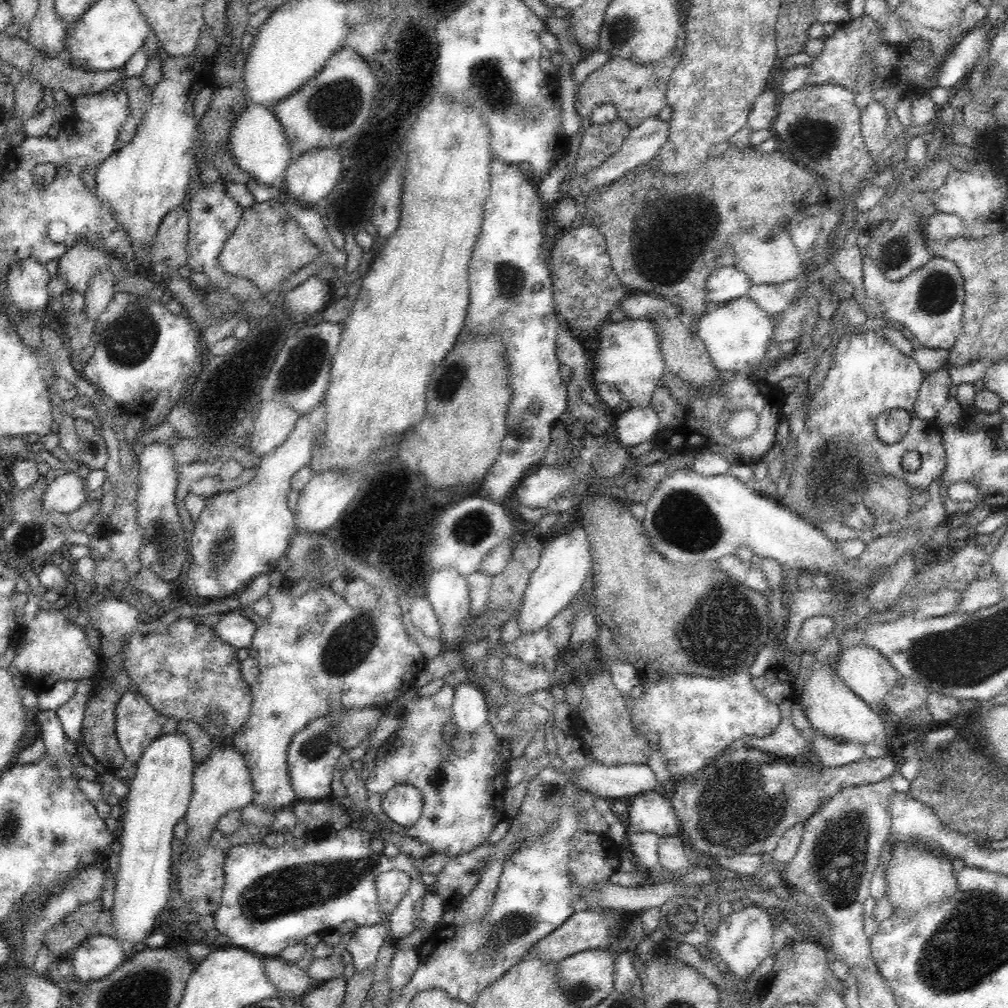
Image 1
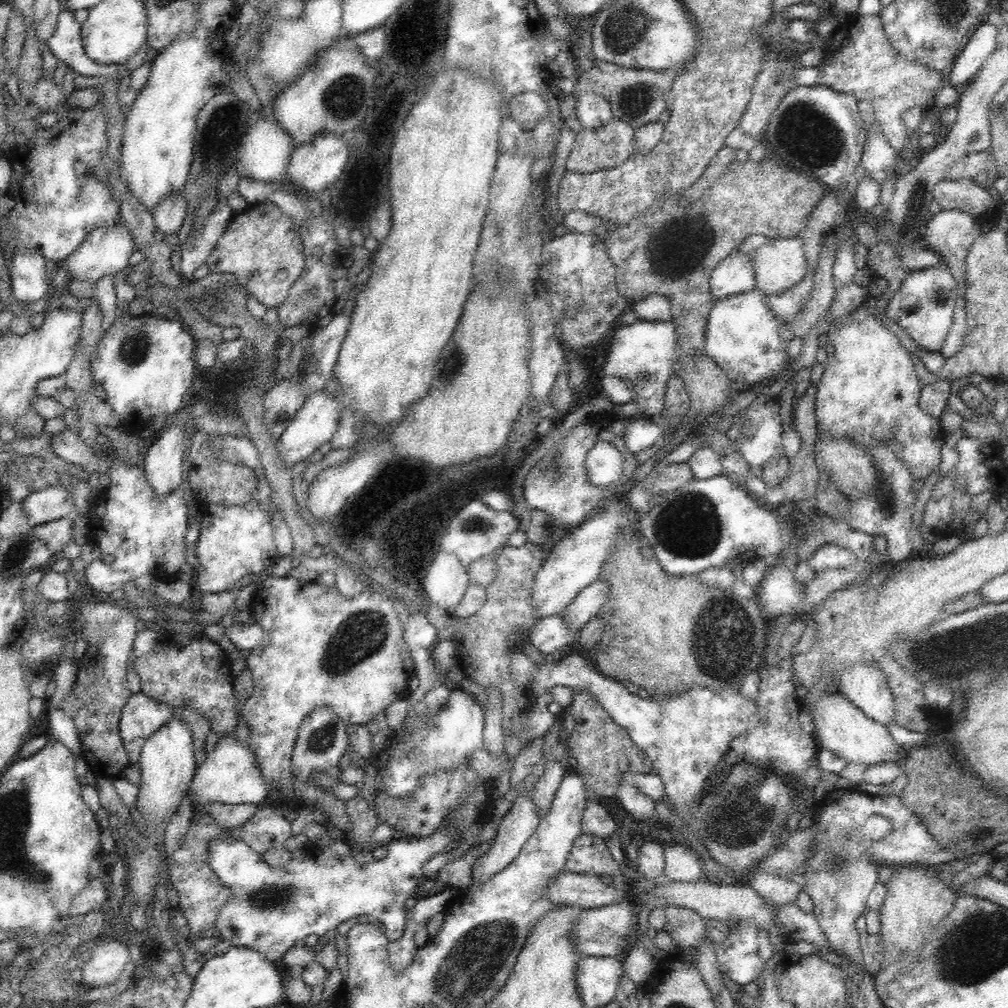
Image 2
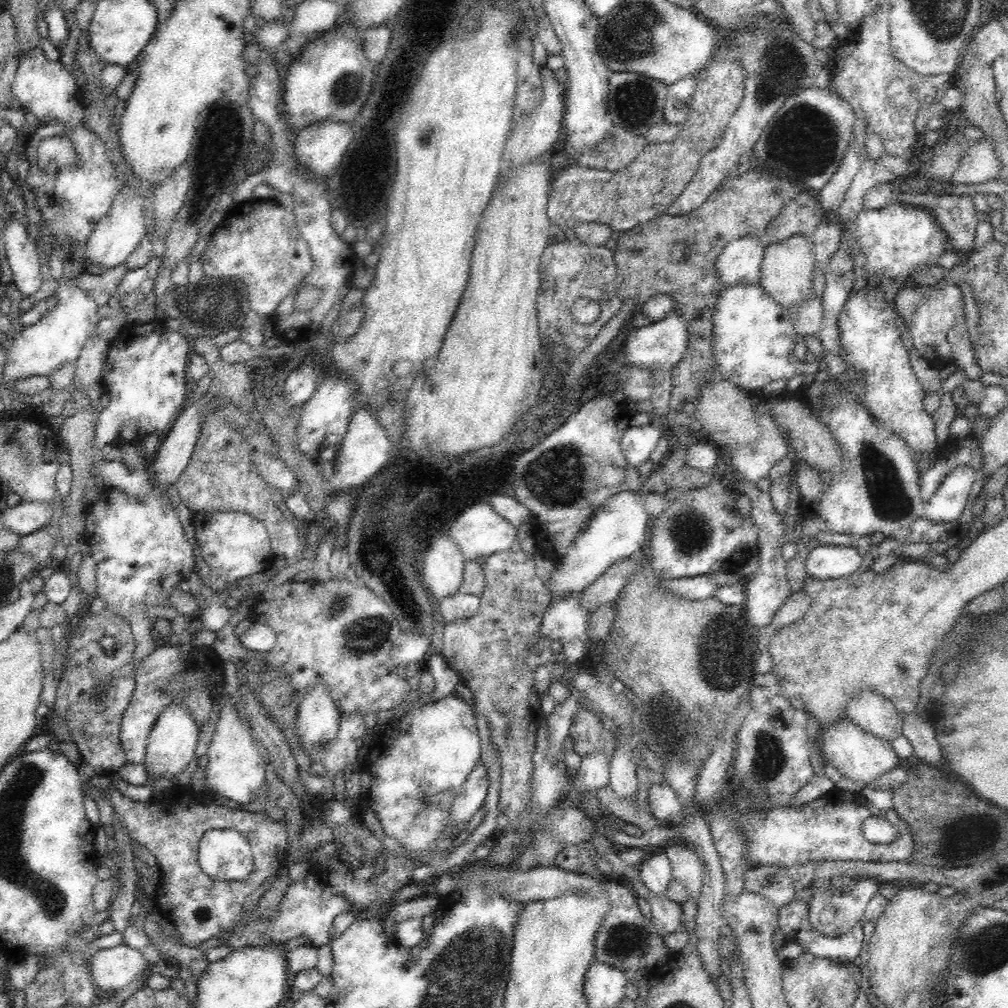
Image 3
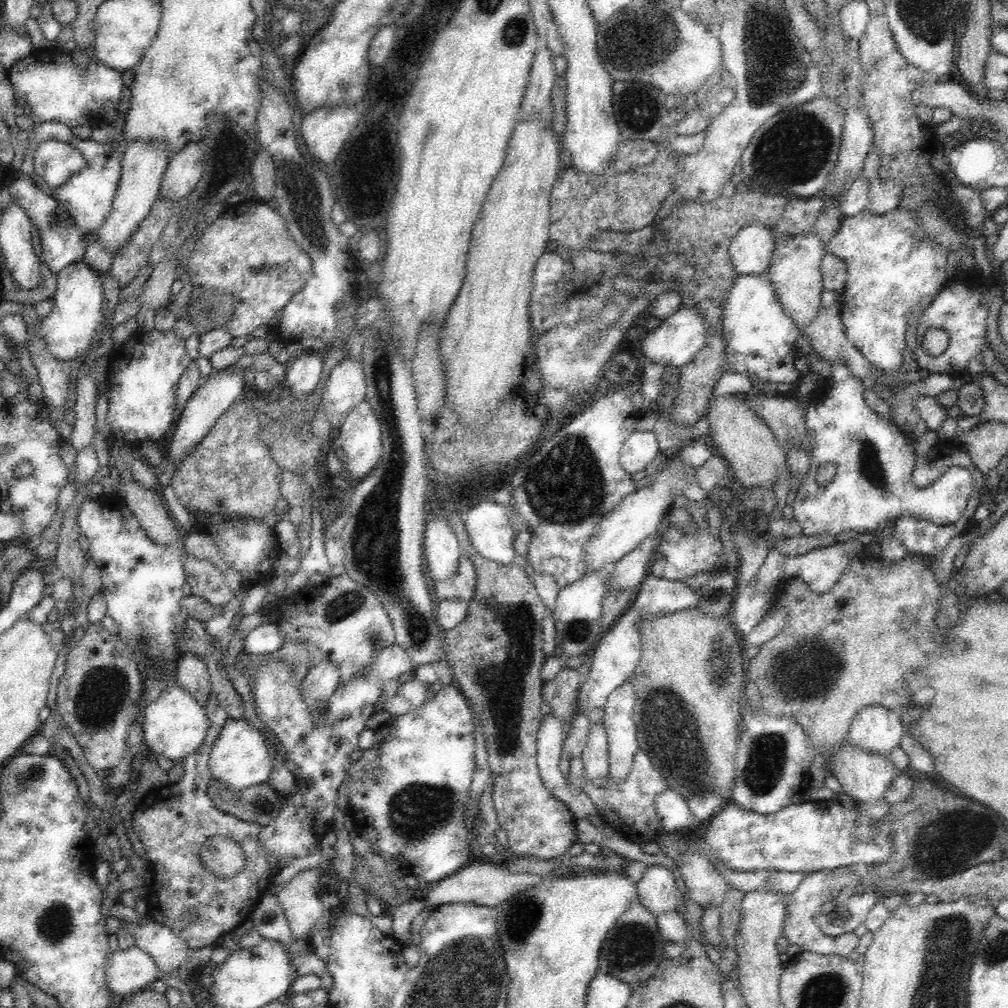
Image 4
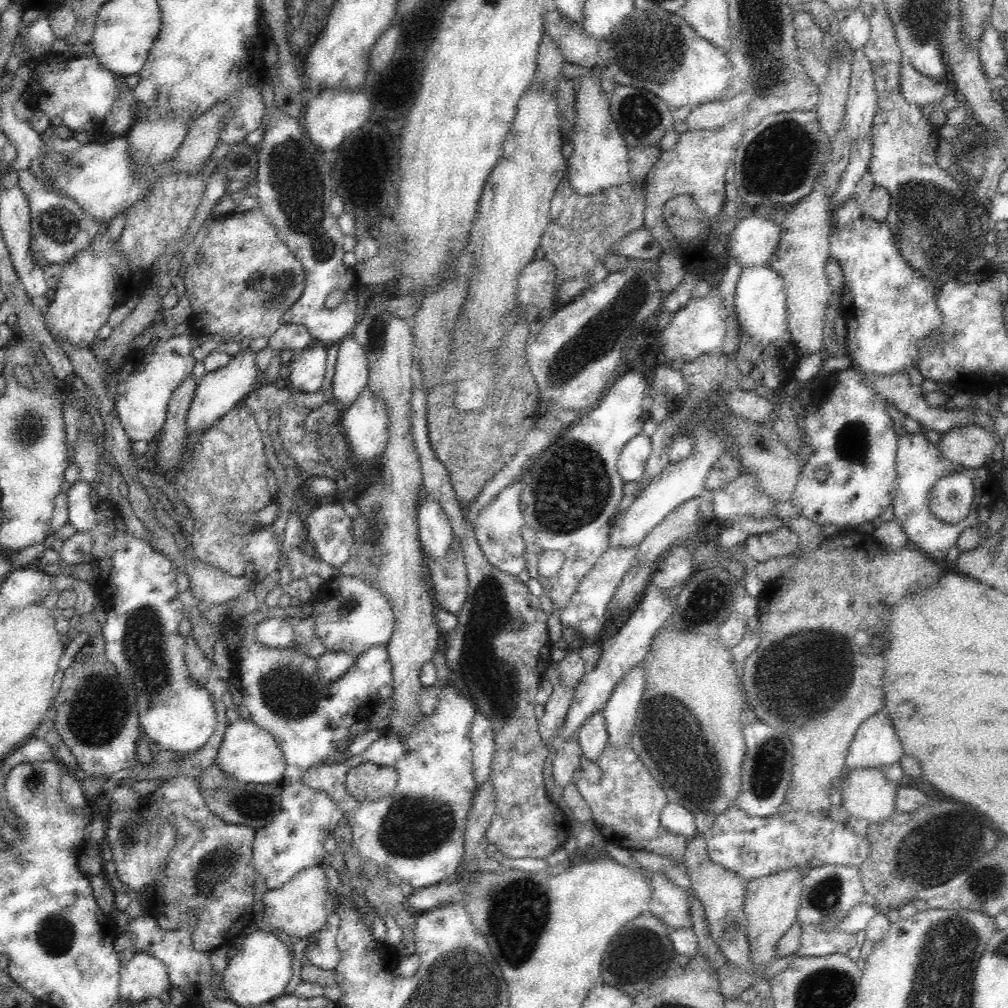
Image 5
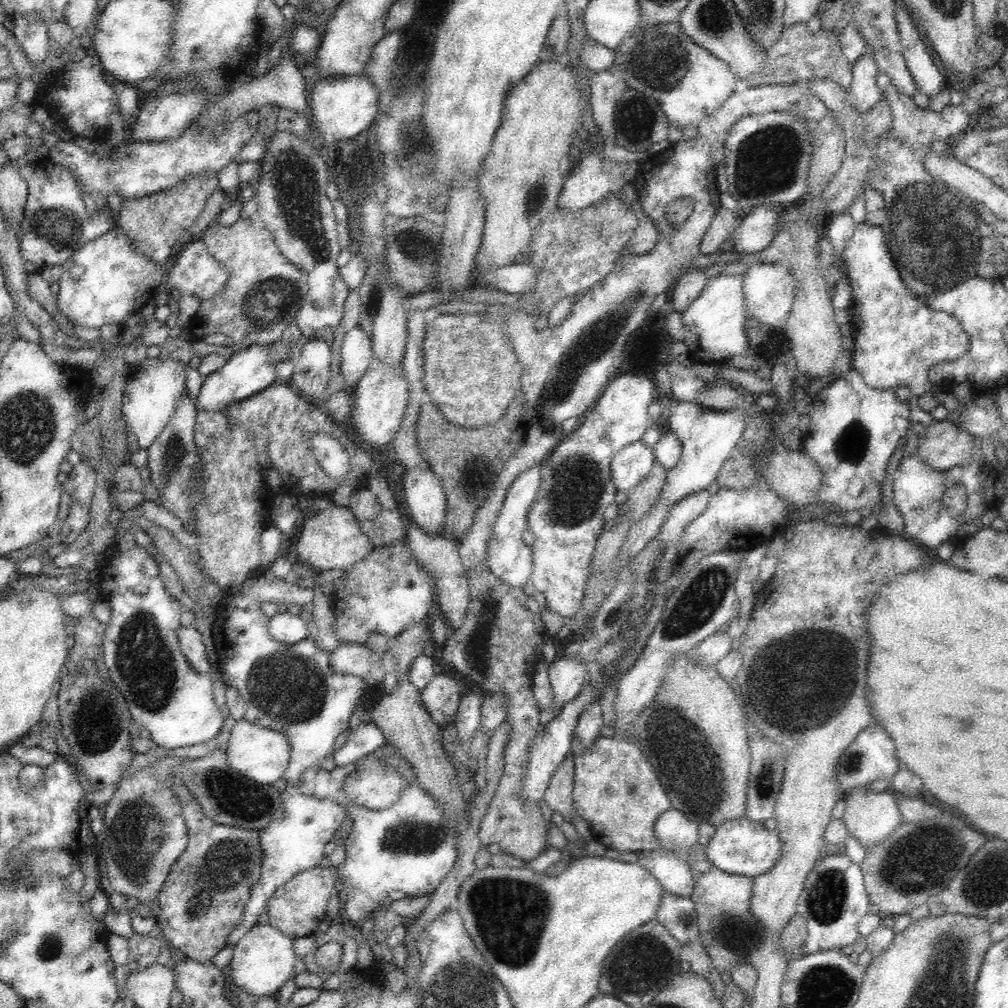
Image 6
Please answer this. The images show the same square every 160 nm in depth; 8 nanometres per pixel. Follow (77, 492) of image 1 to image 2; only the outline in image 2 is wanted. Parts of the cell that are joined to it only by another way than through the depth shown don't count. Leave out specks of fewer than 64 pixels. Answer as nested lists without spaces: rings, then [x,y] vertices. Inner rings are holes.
[[[63,484],[48,485],[44,490],[32,491],[23,500],[23,509],[34,525],[58,520],[75,514],[72,491]]]

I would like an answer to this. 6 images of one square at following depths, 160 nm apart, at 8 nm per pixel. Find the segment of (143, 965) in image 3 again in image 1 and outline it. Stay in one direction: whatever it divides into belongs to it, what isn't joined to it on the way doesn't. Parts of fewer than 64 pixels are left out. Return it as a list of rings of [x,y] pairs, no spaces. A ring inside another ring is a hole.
[[[90,935],[82,945],[67,957],[73,962],[78,980],[98,980],[108,976],[126,959],[123,946],[109,936]]]

